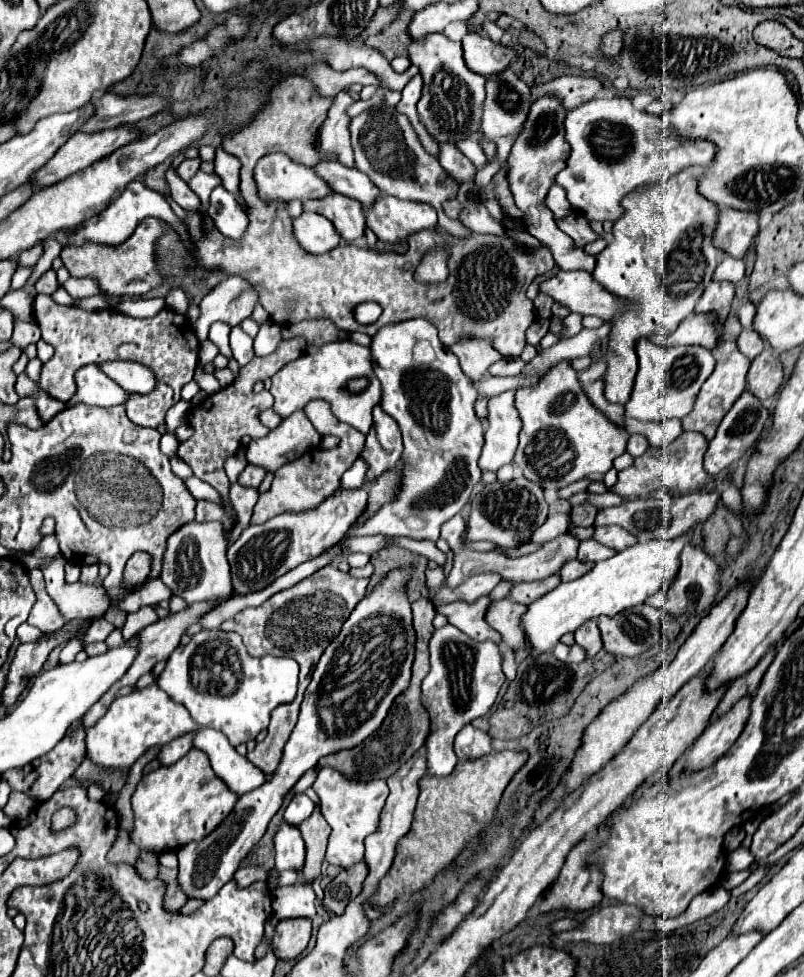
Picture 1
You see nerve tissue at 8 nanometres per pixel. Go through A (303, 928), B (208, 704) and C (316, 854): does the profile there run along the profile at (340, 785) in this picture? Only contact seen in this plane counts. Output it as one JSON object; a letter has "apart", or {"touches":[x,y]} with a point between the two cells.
{"A":"apart","B":"apart","C":{"touches":[329,829]}}

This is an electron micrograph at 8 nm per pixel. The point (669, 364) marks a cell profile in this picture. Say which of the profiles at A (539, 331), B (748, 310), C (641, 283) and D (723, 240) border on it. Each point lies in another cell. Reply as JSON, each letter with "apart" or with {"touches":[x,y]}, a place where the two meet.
{"A":"apart","B":"apart","C":{"touches":[637,367]},"D":"apart"}

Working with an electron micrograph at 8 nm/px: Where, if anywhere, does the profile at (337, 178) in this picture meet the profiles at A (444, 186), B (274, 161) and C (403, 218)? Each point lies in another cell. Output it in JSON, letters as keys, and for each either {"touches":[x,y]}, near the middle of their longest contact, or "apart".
{"A":{"touches":[369,178]},"B":{"touches":[322,177]},"C":{"touches":[374,202]}}

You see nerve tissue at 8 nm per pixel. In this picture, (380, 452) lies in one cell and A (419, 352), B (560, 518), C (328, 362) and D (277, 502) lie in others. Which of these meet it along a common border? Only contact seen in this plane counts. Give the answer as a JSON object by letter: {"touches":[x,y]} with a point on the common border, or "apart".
{"A":{"touches":[398,427]},"B":"apart","C":{"touches":[371,413]},"D":{"touches":[363,445]}}

